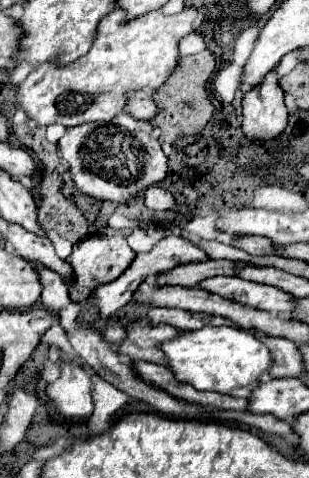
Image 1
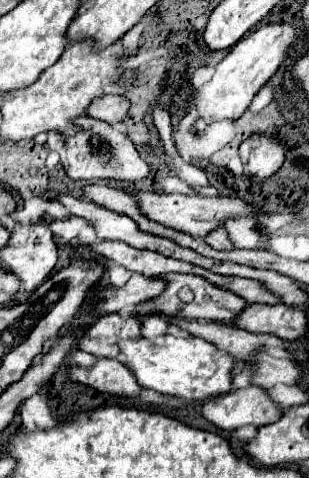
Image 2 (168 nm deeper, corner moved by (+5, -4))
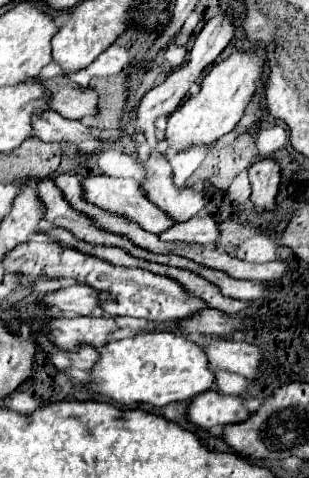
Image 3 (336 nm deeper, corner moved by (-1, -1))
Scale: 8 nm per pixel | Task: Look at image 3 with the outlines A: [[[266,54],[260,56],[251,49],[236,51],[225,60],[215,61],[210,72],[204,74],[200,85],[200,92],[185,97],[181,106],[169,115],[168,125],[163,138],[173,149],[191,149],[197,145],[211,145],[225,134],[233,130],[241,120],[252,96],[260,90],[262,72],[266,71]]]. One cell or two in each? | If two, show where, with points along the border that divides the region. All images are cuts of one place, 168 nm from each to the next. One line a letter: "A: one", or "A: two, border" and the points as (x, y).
A: one

